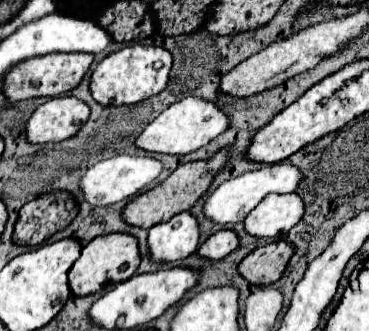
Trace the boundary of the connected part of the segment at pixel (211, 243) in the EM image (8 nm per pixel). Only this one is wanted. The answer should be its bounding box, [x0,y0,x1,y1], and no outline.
[199,229,239,259]

